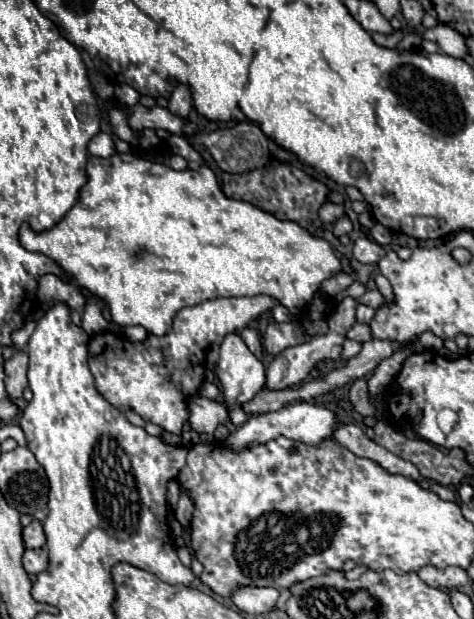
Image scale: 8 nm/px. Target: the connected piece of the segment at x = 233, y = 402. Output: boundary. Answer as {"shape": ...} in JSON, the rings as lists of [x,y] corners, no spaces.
{"shape":[[[227,334],[223,344],[221,344],[221,356],[217,362],[217,378],[221,382],[221,396],[223,402],[229,410],[229,420],[231,424],[239,426],[243,424],[249,416],[245,414],[243,406],[251,402],[263,388],[265,388],[265,368],[259,358],[255,358],[253,352],[245,346],[245,342],[239,338],[239,334]]]}

